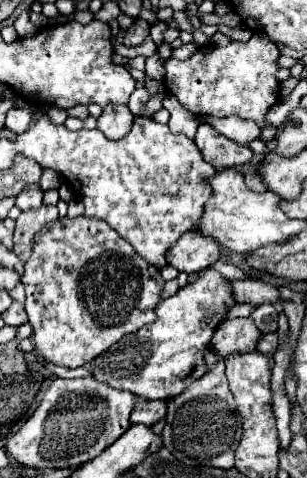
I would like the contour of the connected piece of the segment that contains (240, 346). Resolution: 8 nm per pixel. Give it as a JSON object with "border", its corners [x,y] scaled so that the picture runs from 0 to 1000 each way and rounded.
{"border":[[[756,665],[710,682],[684,728],[710,741],[710,753],[730,753],[749,736],[827,736],[847,707],[853,695],[821,665]]]}

